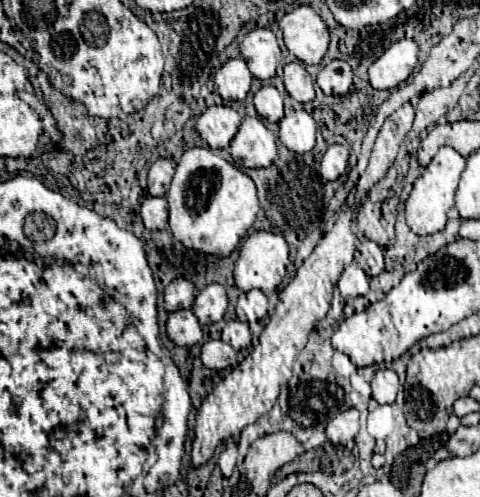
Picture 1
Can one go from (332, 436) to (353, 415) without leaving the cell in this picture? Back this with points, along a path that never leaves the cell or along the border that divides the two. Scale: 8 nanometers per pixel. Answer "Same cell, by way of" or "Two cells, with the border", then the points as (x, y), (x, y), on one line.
Same cell, by way of (343, 427)

